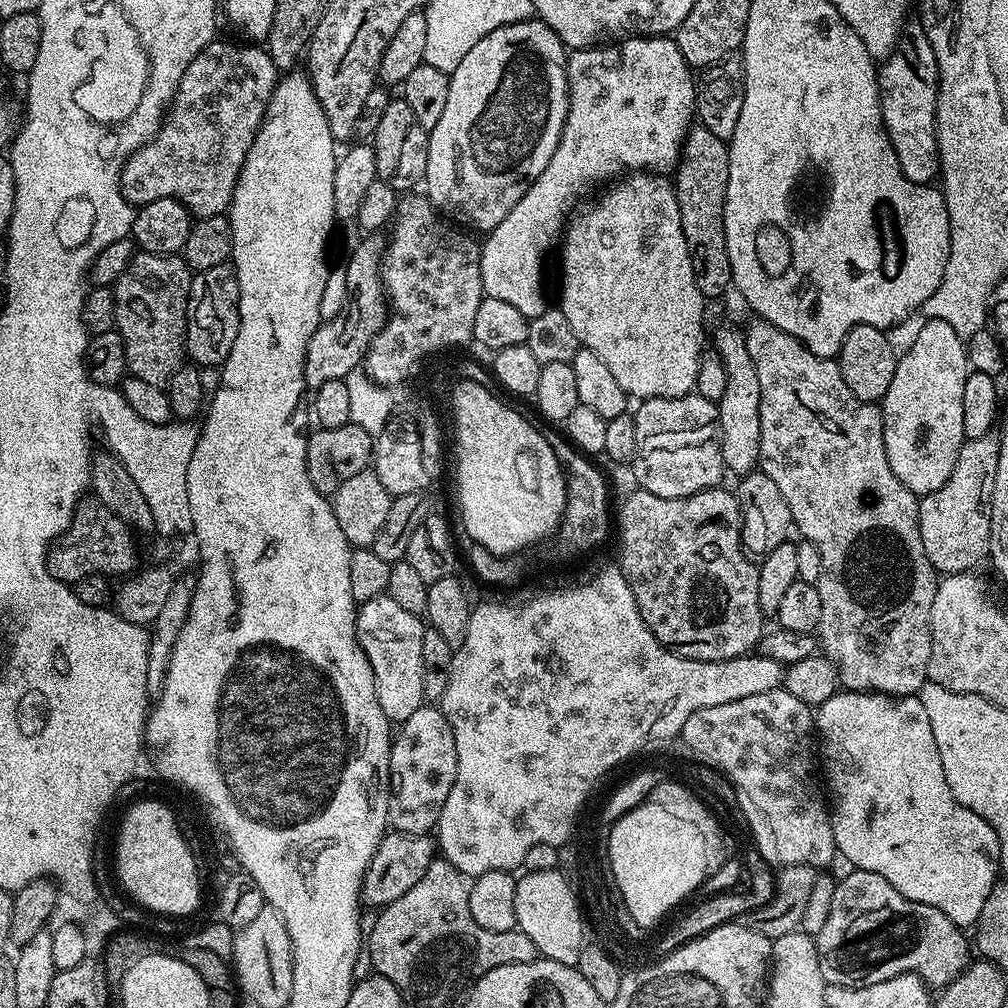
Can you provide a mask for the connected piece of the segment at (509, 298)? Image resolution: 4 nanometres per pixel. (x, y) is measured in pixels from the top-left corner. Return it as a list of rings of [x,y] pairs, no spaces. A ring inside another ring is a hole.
[[[671,35],[629,36],[619,42],[605,42],[595,48],[578,48],[567,53],[566,63],[568,65],[568,113],[566,114],[566,122],[562,126],[562,138],[558,142],[558,150],[554,150],[554,158],[550,158],[550,162],[546,162],[546,170],[542,170],[542,174],[538,179],[528,187],[526,194],[522,194],[522,198],[518,198],[514,210],[510,210],[510,214],[506,214],[506,218],[502,218],[502,222],[498,222],[498,226],[491,228],[485,235],[488,237],[482,240],[480,244],[480,265],[482,266],[484,295],[502,298],[502,302],[510,302],[510,306],[516,307],[521,314],[529,318],[542,314],[550,307],[548,296],[544,293],[544,259],[547,258],[548,251],[552,247],[552,251],[557,247],[566,227],[566,221],[573,215],[577,205],[581,203],[579,200],[595,184],[600,184],[603,180],[612,182],[625,174],[643,172],[645,170],[653,174],[664,174],[667,173],[667,168],[668,171],[675,169],[676,161],[680,158],[680,148],[688,137],[688,129],[693,127],[694,113],[696,111],[697,77],[694,75],[693,69],[689,67],[686,58],[682,56],[679,46],[676,45],[676,41]]]

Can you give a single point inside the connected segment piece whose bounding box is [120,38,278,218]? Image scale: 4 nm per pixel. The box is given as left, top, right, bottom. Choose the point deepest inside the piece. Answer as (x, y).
(196, 156)

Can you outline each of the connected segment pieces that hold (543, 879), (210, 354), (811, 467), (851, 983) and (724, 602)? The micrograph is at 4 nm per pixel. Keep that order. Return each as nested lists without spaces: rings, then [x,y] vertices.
[[[556,868],[524,872],[517,879],[514,890],[516,928],[524,932],[530,942],[534,942],[537,953],[545,960],[576,965],[586,943],[584,916],[580,910],[582,904],[577,890],[568,884],[562,871]]]
[[[231,263],[222,266],[210,266],[192,277],[188,295],[188,339],[186,352],[197,365],[214,367],[223,365],[225,358],[238,338],[240,325],[240,291],[236,269]]]
[[[759,318],[753,319],[752,325],[744,328],[746,350],[750,350],[750,358],[754,358],[758,370],[758,386],[762,386],[762,402],[760,403],[760,459],[759,471],[774,481],[774,486],[782,490],[782,498],[786,498],[786,506],[790,506],[790,514],[795,531],[809,540],[818,550],[822,558],[822,574],[815,584],[822,598],[822,618],[818,629],[819,647],[823,655],[836,663],[840,672],[841,685],[850,692],[880,692],[884,696],[915,696],[921,686],[929,683],[928,667],[930,666],[930,650],[932,649],[932,631],[930,630],[930,606],[934,606],[934,590],[938,583],[936,567],[926,558],[926,550],[922,546],[920,533],[920,501],[915,492],[901,482],[890,470],[890,462],[886,458],[884,445],[884,418],[881,409],[875,403],[860,400],[846,386],[842,378],[842,370],[835,359],[827,360],[816,356],[802,341],[778,330],[770,322]]]
[[[857,870],[850,874],[850,878],[838,881],[834,902],[830,902],[830,914],[814,939],[818,950],[818,966],[825,984],[861,988],[874,982],[886,982],[886,978],[894,978],[898,974],[912,972],[929,986],[945,986],[965,971],[970,963],[970,940],[960,932],[963,932],[961,925],[946,918],[942,910],[906,898],[877,872]]]
[[[724,486],[704,489],[693,496],[662,498],[641,490],[623,497],[620,503],[620,561],[618,567],[626,578],[630,590],[634,594],[634,602],[646,622],[646,626],[662,642],[664,647],[673,649],[682,656],[689,656],[692,660],[729,660],[739,656],[749,655],[759,645],[761,637],[766,632],[766,617],[762,606],[758,606],[758,574],[759,567],[753,557],[744,550],[744,543],[740,540],[740,504],[736,500],[735,491],[724,489]]]

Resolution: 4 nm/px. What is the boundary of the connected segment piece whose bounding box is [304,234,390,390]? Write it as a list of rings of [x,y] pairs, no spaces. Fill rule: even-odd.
[[[380,234],[364,239],[368,240],[353,250],[348,265],[342,268],[346,274],[346,298],[341,312],[335,319],[325,319],[320,328],[314,330],[308,343],[304,355],[305,389],[314,390],[325,382],[344,381],[354,369],[361,367],[369,346],[388,320],[388,294],[384,291],[384,279],[380,273],[386,240]]]

